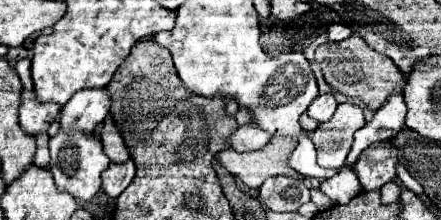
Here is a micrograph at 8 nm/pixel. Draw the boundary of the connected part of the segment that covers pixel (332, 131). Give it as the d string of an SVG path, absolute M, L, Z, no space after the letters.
M352 102L338 104L334 116L312 132L312 142L322 168L342 168L352 146L352 136L366 124L364 110Z

